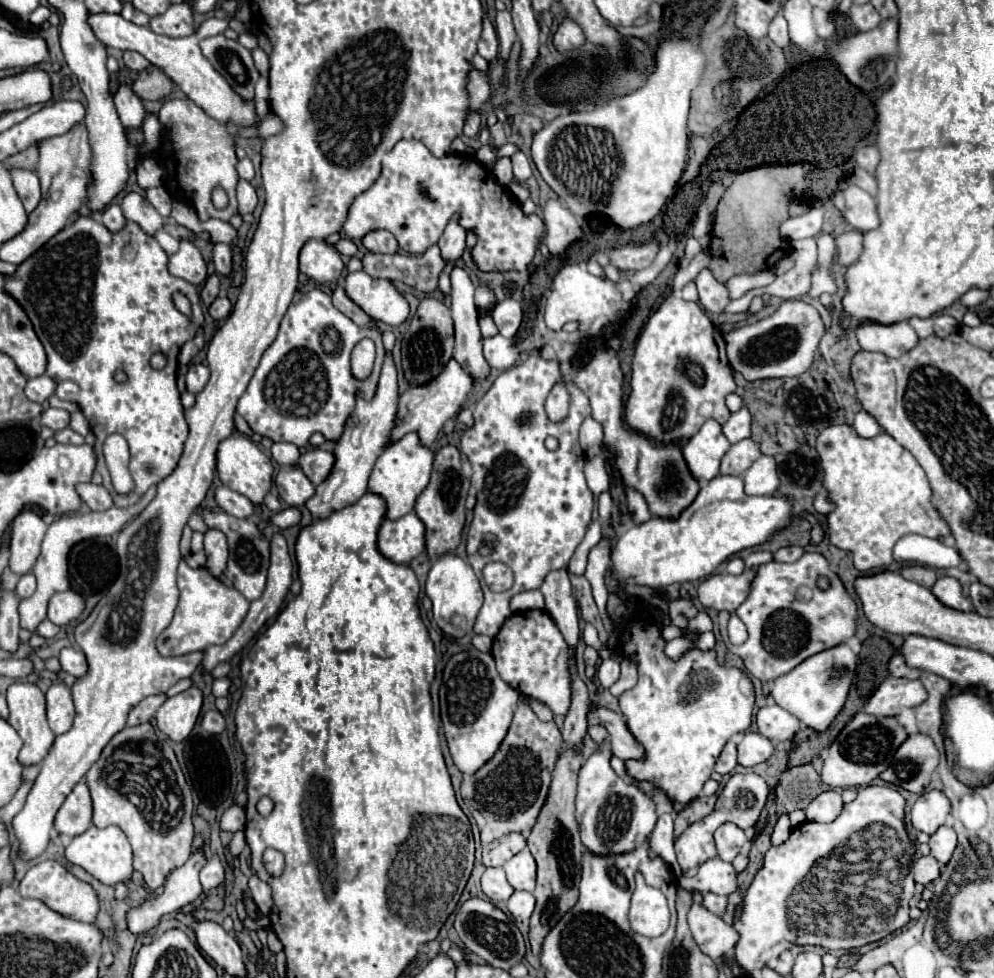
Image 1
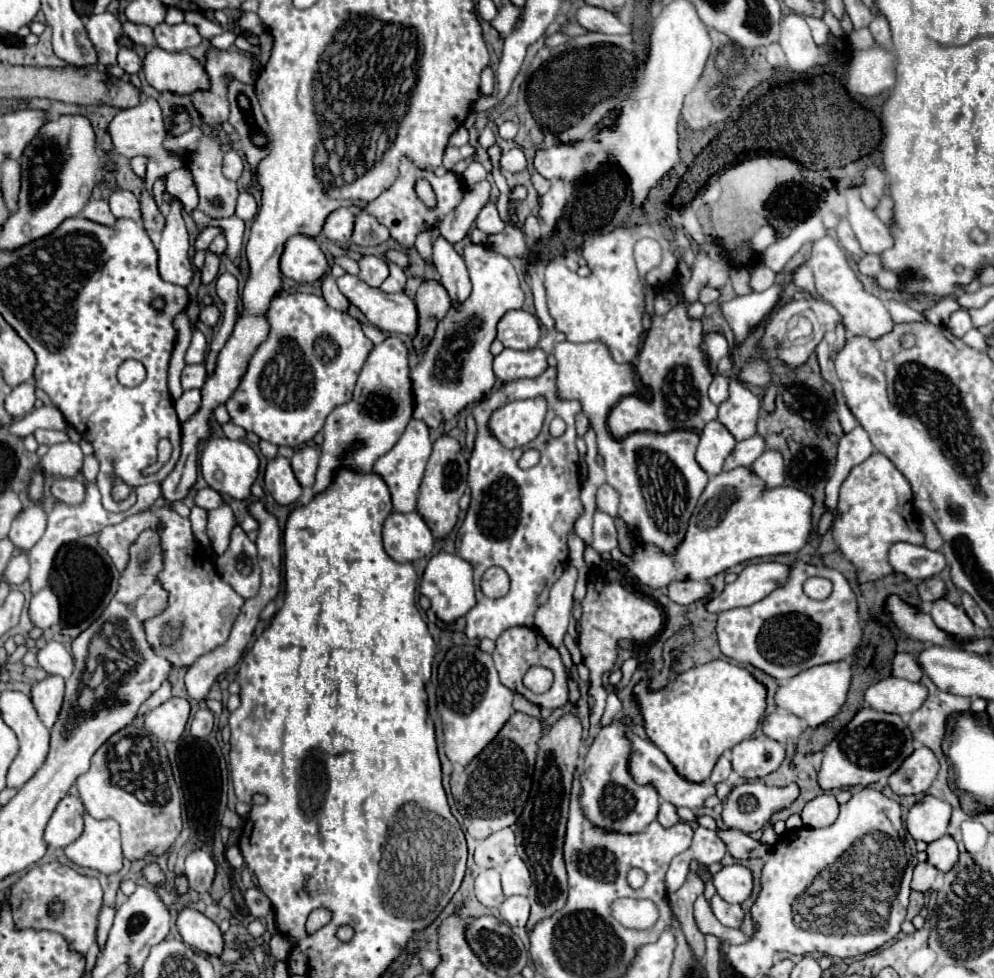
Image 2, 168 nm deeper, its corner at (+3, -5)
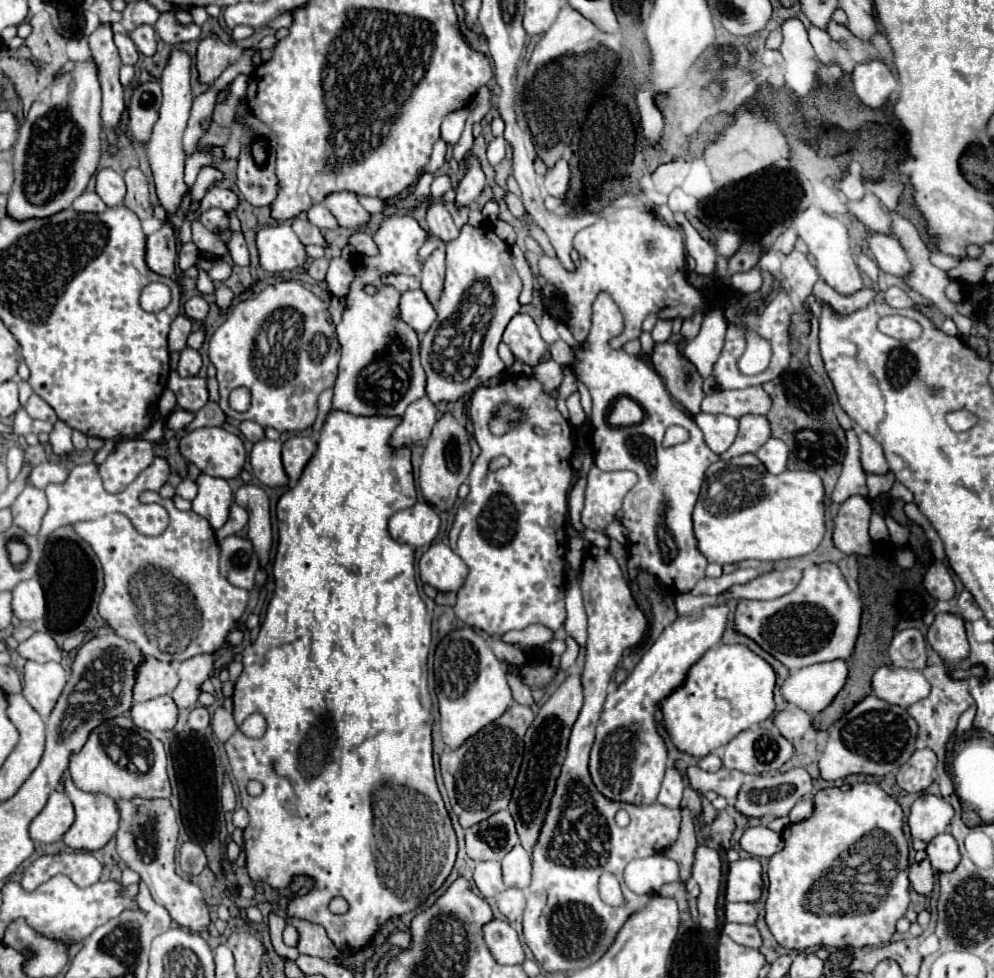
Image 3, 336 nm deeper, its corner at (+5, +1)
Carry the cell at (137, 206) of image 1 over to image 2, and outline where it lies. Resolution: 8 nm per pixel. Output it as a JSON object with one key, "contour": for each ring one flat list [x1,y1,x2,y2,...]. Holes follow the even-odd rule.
{"contour":[[116,191,112,193,112,197,108,199,112,215,118,219,132,219,136,223,142,223,142,211,140,211,140,201,134,197,134,193,130,191]]}

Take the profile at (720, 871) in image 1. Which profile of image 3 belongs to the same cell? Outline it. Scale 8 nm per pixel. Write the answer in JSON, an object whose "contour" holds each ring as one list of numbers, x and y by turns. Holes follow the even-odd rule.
{"contour":[[754,857,730,865,726,879,726,901,756,903,762,897,762,865]]}

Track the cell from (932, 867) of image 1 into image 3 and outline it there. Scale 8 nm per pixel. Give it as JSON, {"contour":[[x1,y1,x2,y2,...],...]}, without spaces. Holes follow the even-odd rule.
{"contour":[[924,859,920,863,914,863,910,867,910,883,912,883,912,887,914,887,916,893,920,893,920,895,932,893,934,879,936,879,936,871,932,869,932,865,930,865,928,859]]}

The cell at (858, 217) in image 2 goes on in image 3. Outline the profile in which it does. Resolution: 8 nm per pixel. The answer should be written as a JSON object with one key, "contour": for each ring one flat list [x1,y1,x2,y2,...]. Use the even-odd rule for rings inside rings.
{"contour":[[880,233,868,235,868,247,870,247,870,253,874,255,878,267,884,273,896,275,900,279,906,279,910,275,912,263,894,237,880,235]]}

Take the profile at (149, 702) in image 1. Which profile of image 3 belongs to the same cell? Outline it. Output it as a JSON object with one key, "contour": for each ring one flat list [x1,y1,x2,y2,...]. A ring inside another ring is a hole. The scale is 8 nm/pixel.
{"contour":[[144,657,136,667,134,701,148,701,160,695,170,695,178,685,178,673,170,663,158,661,154,657]]}

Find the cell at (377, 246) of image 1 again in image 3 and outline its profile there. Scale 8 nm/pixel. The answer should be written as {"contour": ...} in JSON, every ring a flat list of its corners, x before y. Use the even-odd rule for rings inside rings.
{"contour":[[336,191,324,197,322,201,328,211,336,217,338,225,346,227,346,229,360,229,364,223,368,223,370,215,368,211,358,203,356,193,352,191]]}

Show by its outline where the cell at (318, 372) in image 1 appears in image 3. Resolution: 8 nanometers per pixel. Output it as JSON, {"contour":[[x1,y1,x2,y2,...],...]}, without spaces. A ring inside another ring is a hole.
{"contour":[[278,281,278,283,274,283,274,285,268,285,262,293,258,293,256,297,252,297,252,299,244,299,244,301,238,301,236,303,236,307,232,305,232,309,230,309,230,313,228,313,228,319,216,329,216,333,212,335,212,339,210,339,210,361,212,361,212,365,218,369,218,385,220,385,220,407,222,407,222,411,228,415,228,417,234,417,234,419,238,419,238,421,254,421,254,423,258,423,258,425,262,425,262,427,274,427,274,429,278,429,278,431,304,431,304,429,308,429,314,421,316,421,316,415,318,415,318,395,324,391,324,389,328,389,328,387,332,387,334,385,334,381,336,381,336,373,338,373,338,339,334,339,334,323,332,323,332,319,330,319,330,315,328,315,328,305,320,299,320,297,316,297,312,291,308,291,302,283,298,283,298,281],[236,387,246,387,246,389,250,389,250,395,252,395,252,403,250,403,250,409,246,411,246,413,236,413,234,409,230,409,230,405,228,405,228,393,232,391,232,389,236,389]]}

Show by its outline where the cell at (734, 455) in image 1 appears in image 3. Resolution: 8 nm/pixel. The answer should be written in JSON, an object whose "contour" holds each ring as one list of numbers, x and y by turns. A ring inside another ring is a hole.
{"contour":[[742,415,740,417,740,433,734,441,734,445,720,455,720,459,730,461,736,455,742,453,756,453,762,443,770,439,770,423,764,415]]}

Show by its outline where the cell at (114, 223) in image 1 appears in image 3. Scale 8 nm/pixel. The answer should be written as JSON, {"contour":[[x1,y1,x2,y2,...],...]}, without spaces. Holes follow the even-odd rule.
{"contour":[[88,191,82,193,80,197,76,197,72,207,76,211,84,211,84,213,102,213,102,211,106,211,106,205,102,203,102,199,98,199,96,193,88,193]]}

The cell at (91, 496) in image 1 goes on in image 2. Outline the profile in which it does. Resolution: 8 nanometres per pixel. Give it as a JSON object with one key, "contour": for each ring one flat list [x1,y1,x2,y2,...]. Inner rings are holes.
{"contour":[[56,479,50,487,52,495,68,505,82,505,86,483,82,479]]}

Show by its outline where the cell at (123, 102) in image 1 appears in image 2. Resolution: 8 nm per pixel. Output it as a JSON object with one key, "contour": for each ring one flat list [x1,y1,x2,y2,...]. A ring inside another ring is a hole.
{"contour":[[144,99,140,105,130,107,130,109,122,109,110,123,110,137,114,143,114,151,124,155,124,157,136,157,136,155,146,155,148,161,148,171,146,171,146,187,152,194,152,183,156,177,166,177,170,171,180,169,184,163,178,155,168,153,162,147,162,141,166,137,166,127,162,121,162,111,158,109,158,103,154,99]]}

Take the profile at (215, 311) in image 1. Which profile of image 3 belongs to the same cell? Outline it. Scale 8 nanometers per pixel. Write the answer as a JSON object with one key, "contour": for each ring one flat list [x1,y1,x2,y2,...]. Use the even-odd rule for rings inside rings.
{"contour":[[200,295,192,297,184,303,184,315,190,319,196,319,196,321,202,321,208,315,208,303]]}

